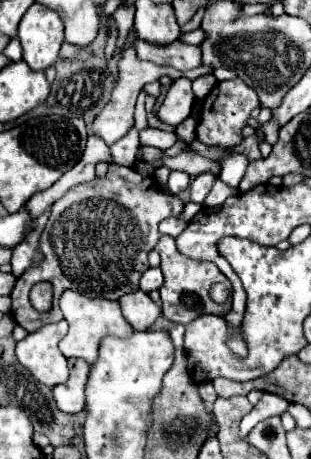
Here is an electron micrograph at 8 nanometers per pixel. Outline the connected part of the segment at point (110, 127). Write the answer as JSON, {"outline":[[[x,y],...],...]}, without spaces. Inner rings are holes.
{"outline":[[[132,46],[124,52],[122,60],[118,62],[118,70],[120,70],[120,78],[118,78],[118,84],[116,84],[116,88],[114,88],[114,92],[112,92],[110,102],[106,104],[106,108],[104,108],[104,110],[94,118],[94,122],[92,122],[92,134],[98,136],[98,138],[102,138],[108,146],[112,146],[114,142],[118,142],[118,140],[128,132],[128,128],[134,124],[134,104],[136,104],[138,92],[140,92],[140,88],[142,88],[144,84],[154,82],[154,80],[158,80],[160,76],[170,76],[170,78],[186,77],[193,81],[200,76],[213,73],[212,68],[202,65],[193,70],[181,72],[170,66],[158,66],[158,64],[152,64],[152,62],[142,62],[142,60],[136,58]]]}

